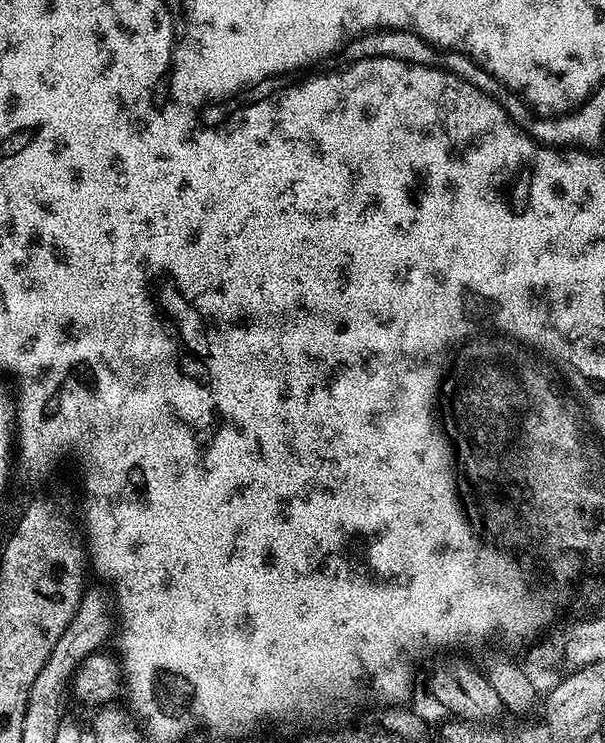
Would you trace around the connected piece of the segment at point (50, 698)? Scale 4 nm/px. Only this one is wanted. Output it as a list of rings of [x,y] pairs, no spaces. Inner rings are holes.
[[[104,582],[89,585],[80,599],[78,610],[70,622],[70,626],[59,636],[54,644],[54,650],[38,672],[37,678],[27,694],[27,708],[24,718],[42,718],[42,716],[62,716],[62,700],[67,693],[70,681],[75,676],[76,669],[86,657],[99,651],[116,628],[116,618],[112,599],[113,589]]]

